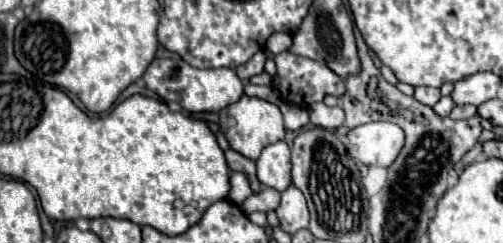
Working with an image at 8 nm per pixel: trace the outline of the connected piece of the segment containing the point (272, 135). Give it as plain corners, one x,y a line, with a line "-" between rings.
242,95
240,101
228,105
226,109
222,109
218,123
220,123
220,129
222,129
224,137
228,139
230,147
236,153
240,153
240,155
244,155
244,157
248,157
252,161
256,161
260,157
260,153
262,153
262,149
266,145
282,141
284,131
286,131
284,121
282,121
282,113
280,113
280,109
276,105
272,105
268,101
262,101
262,99
248,97
248,95

